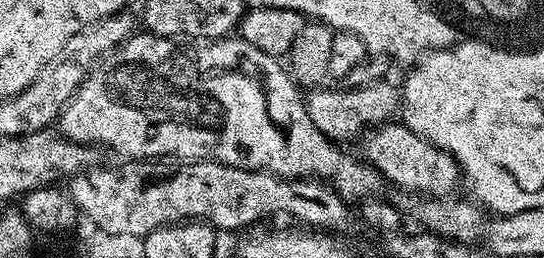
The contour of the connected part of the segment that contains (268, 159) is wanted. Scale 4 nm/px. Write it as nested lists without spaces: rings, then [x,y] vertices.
[[[137,31],[132,34],[131,37],[125,38],[123,42],[121,42],[119,48],[113,49],[107,55],[101,56],[98,61],[88,71],[88,78],[80,84],[78,87],[78,91],[72,96],[68,101],[68,106],[64,108],[64,110],[60,113],[60,119],[58,122],[58,129],[63,136],[67,137],[70,141],[76,141],[79,145],[91,145],[93,147],[101,147],[100,145],[109,145],[110,148],[113,149],[116,153],[125,153],[123,156],[128,159],[175,159],[180,163],[187,163],[190,161],[217,161],[218,163],[222,163],[223,165],[229,165],[230,167],[242,167],[243,169],[261,169],[262,171],[266,171],[267,173],[273,173],[274,175],[278,175],[279,177],[286,177],[289,179],[319,179],[335,189],[337,195],[343,197],[344,200],[348,203],[360,203],[365,199],[372,199],[377,196],[376,193],[380,189],[380,185],[382,186],[382,178],[380,172],[375,169],[370,164],[365,163],[359,156],[351,157],[348,153],[343,153],[341,146],[337,144],[337,142],[331,141],[326,135],[322,135],[322,131],[318,131],[318,127],[314,127],[314,119],[310,119],[310,115],[308,114],[308,106],[306,104],[305,98],[302,96],[302,90],[299,85],[296,84],[295,81],[292,80],[292,74],[288,72],[287,68],[277,58],[271,57],[270,55],[266,55],[262,51],[258,51],[258,47],[250,47],[250,43],[246,43],[239,35],[229,35],[227,37],[222,37],[219,39],[208,39],[203,43],[177,43],[171,37],[157,37],[155,33],[149,33],[147,31]]]

